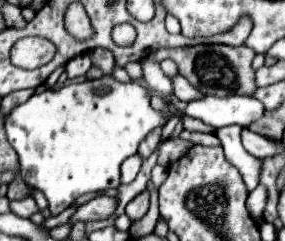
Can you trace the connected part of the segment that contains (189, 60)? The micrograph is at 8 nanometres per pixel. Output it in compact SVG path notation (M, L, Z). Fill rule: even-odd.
M198 44L198 46L188 46L188 48L172 48L172 50L158 50L150 54L152 60L160 62L164 58L170 58L176 62L180 74L196 86L200 92L208 96L252 96L256 92L254 84L254 70L252 70L252 60L256 52L250 50L248 46L222 46L222 44Z

